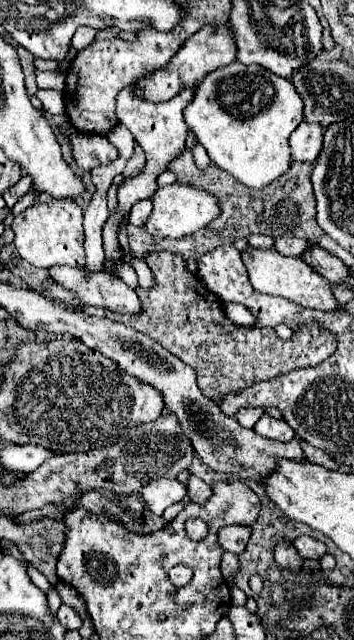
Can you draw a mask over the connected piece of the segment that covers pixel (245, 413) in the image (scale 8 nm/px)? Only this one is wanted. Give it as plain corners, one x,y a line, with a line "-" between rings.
251,407
251,409
239,409
239,411
235,413
235,419
237,419
243,427
253,427
263,413
265,413
263,409
255,409
255,407

